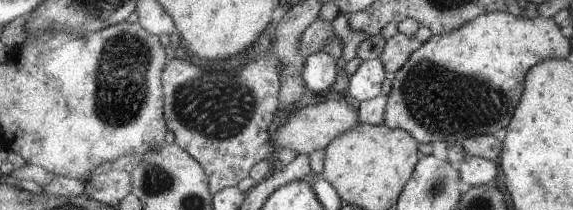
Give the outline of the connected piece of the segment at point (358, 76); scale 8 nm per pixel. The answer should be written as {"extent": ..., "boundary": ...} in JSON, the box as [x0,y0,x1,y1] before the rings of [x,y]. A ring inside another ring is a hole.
{"extent":[343,57,391,104],"boundary":[[[380,57],[366,60],[351,76],[350,84],[343,95],[354,97],[358,104],[371,100],[381,95],[382,85],[389,77],[391,76]]]}

